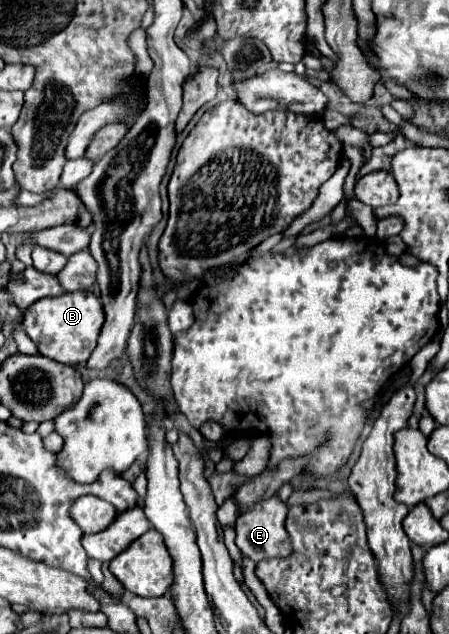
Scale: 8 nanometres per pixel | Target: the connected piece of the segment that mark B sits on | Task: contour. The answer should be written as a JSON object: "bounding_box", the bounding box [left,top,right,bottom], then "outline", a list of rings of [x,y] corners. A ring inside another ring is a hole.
{"bounding_box":[22,291,104,365],"outline":[[[74,291],[60,297],[46,297],[30,305],[24,313],[22,327],[36,343],[38,353],[64,365],[86,363],[96,347],[100,327],[104,323],[104,311],[100,299],[92,291]]]}

